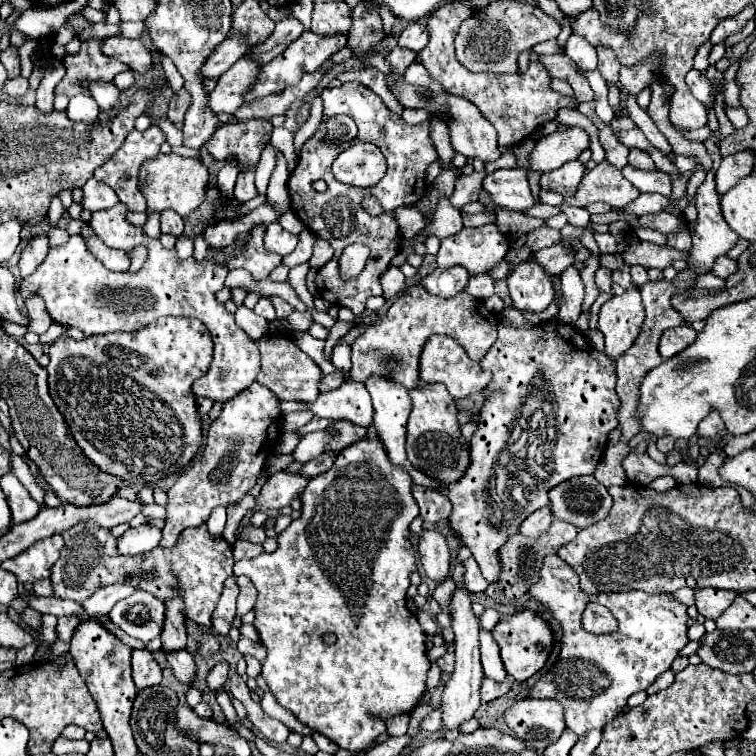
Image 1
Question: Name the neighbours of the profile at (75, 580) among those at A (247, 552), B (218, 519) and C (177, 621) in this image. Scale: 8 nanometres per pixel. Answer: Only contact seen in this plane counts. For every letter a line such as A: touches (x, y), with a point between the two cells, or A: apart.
A: touches (232, 554)
B: touches (210, 532)
C: touches (184, 605)

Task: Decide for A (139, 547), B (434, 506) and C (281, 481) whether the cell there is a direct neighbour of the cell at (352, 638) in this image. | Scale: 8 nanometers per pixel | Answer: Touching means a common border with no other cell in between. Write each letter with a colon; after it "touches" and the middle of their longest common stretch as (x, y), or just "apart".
A: apart
B: touches (414, 499)
C: touches (305, 486)

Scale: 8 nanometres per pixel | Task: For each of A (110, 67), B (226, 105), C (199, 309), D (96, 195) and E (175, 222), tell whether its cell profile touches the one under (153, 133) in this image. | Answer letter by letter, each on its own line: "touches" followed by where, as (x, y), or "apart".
A: apart
B: apart
C: touches (125, 205)
D: touches (109, 186)
E: apart

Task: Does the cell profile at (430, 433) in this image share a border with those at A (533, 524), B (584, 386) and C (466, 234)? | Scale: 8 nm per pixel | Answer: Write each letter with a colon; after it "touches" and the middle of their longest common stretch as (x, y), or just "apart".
A: apart
B: touches (465, 469)
C: apart

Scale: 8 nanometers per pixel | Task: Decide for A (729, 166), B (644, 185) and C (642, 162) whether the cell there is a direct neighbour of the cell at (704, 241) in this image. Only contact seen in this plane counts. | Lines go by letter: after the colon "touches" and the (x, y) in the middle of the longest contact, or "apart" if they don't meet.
A: touches (715, 185)
B: apart
C: apart

